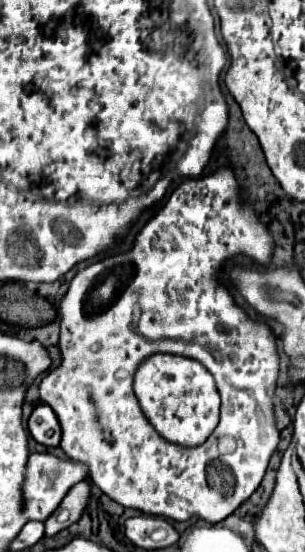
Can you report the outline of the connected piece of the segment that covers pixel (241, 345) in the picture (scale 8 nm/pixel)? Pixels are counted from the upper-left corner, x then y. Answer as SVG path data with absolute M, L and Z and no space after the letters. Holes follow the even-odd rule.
M220 168L218 172L210 174L210 176L202 176L202 178L194 178L194 180L186 180L182 182L172 194L170 194L170 200L166 206L162 206L158 210L158 214L142 228L142 232L136 236L136 242L134 242L134 248L128 250L128 252L120 252L120 254L114 254L114 256L108 256L100 262L94 262L90 264L88 268L80 270L74 280L70 282L70 290L64 294L64 298L60 300L58 304L58 316L60 316L60 352L62 352L62 364L54 370L50 370L44 380L40 382L40 400L44 404L48 404L56 414L58 414L58 420L60 420L60 426L62 426L62 442L60 442L60 448L64 450L64 454L72 460L78 460L78 462L84 462L88 464L90 468L90 478L92 482L106 494L110 496L114 502L126 506L126 508L136 508L144 514L152 514L152 516L162 516L162 518L170 518L170 520L178 520L178 522L184 522L184 520L190 520L192 516L198 516L206 522L212 522L212 524L218 524L222 522L226 516L230 516L244 500L248 500L252 496L252 492L260 486L262 478L264 478L264 472L266 472L266 466L268 466L268 460L272 456L272 452L276 450L278 446L278 440L280 440L280 432L274 424L274 412L272 412L272 394L276 390L276 380L278 380L278 370L280 370L280 364L278 364L278 352L276 352L276 340L272 336L272 330L266 326L266 324L260 324L256 320L252 320L250 316L246 316L242 312L242 308L238 308L232 300L232 296L228 294L226 288L222 288L216 280L216 270L220 268L220 264L238 254L238 252L244 252L246 256L252 256L256 262L260 264L268 264L270 258L272 258L272 252L274 252L274 242L272 242L272 236L270 232L258 222L254 210L242 200L242 190L238 188L238 182L232 174L230 168ZM156 352L168 352L168 354L180 354L180 356L188 356L188 358L196 358L200 360L208 370L210 374L214 376L216 384L218 384L218 392L222 396L222 408L220 408L220 424L218 428L214 430L214 434L202 444L202 446L196 446L196 448L184 448L184 446L178 446L178 444L170 444L166 442L164 438L158 436L158 432L154 432L154 428L150 426L150 422L144 418L140 406L138 406L138 400L132 392L132 368L138 368L142 364L142 358L150 356L150 354L156 354Z

